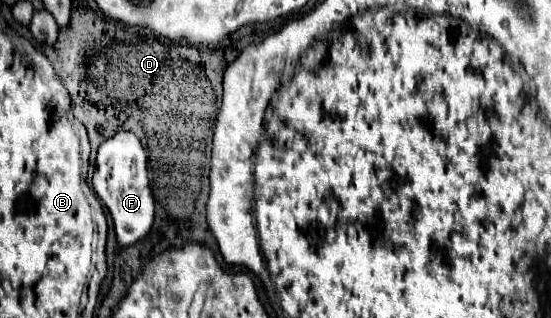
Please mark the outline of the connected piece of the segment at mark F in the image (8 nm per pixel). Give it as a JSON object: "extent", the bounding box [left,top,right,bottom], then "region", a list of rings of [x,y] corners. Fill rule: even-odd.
{"extent":[92,132,154,246],"region":[[[116,132],[110,140],[106,140],[98,148],[96,158],[96,170],[92,178],[94,192],[98,198],[106,204],[110,210],[110,216],[114,220],[116,238],[122,246],[130,246],[138,240],[142,240],[154,222],[154,198],[150,190],[148,180],[148,164],[146,164],[146,152],[140,144],[140,140],[132,132]]]}

